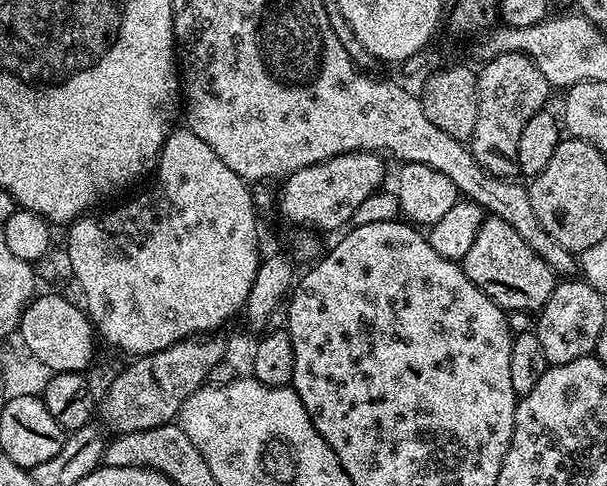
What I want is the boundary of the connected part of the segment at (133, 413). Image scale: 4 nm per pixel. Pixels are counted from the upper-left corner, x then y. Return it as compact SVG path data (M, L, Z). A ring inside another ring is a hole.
M203 334L198 338L179 340L165 350L157 350L148 356L134 357L128 368L123 368L111 380L107 393L101 396L97 404L98 419L107 423L106 431L111 434L136 432L137 430L153 430L157 426L172 423L178 417L179 410L185 398L193 394L198 388L207 383L207 375L217 362L221 362L228 355L227 344L219 334Z

